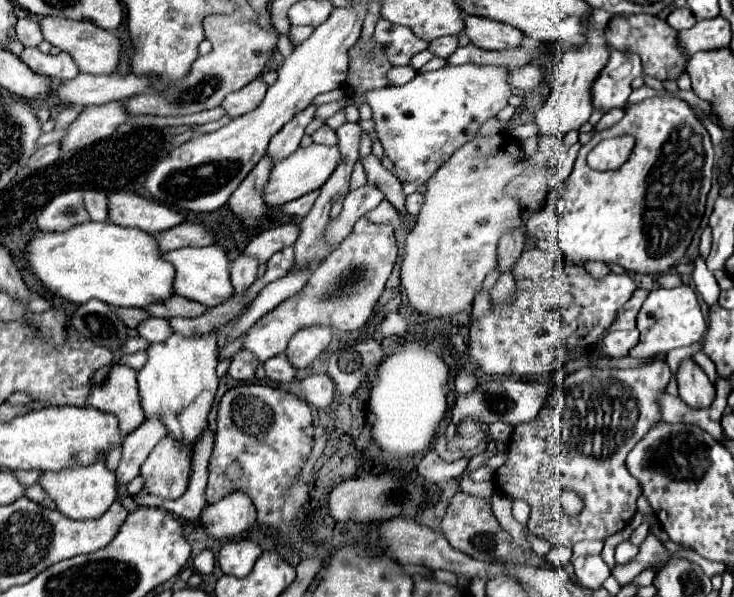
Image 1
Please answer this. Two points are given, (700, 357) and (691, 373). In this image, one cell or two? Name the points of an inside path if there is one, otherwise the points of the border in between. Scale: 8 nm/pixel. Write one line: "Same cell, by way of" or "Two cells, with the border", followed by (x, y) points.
Two cells, with the border (692, 359), (696, 364), (699, 364), (700, 368), (707, 374), (710, 382), (715, 385)

